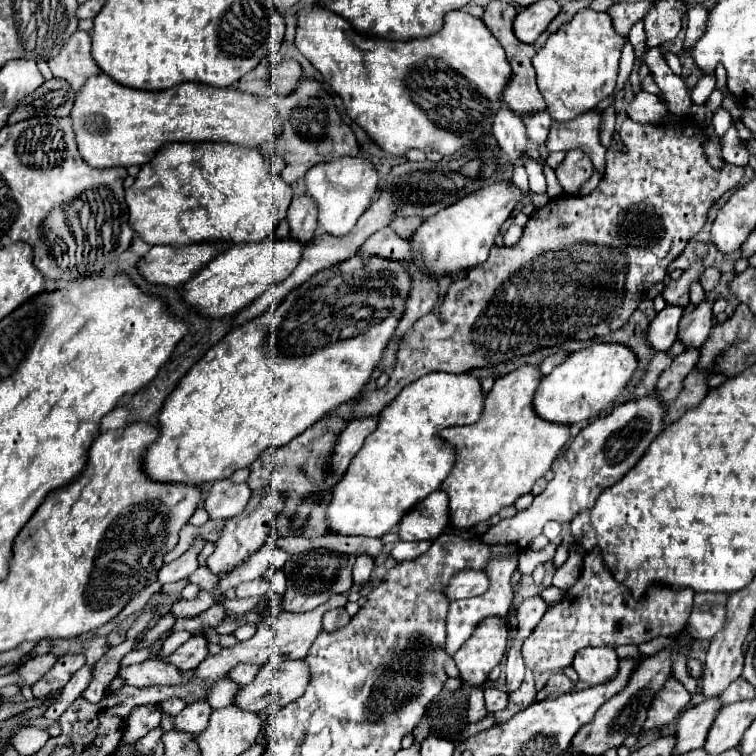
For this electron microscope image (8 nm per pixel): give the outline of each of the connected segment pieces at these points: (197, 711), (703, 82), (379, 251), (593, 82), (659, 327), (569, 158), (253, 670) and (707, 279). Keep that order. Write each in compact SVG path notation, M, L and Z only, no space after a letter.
M195 702L185 706L177 716L175 716L175 730L177 732L187 732L187 734L201 734L207 724L209 724L209 716L211 716L211 708L207 702Z
M715 74L703 76L703 78L695 84L695 88L693 88L693 92L691 92L693 104L705 104L705 100L709 98L709 94L711 94L713 90L715 90Z
M383 228L383 230L375 232L359 248L359 254L363 256L363 260L367 260L371 256L381 256L387 260L407 260L409 252L411 252L409 242L399 238L391 228Z
M593 8L579 10L567 24L547 38L541 50L533 56L533 66L539 92L545 98L547 112L553 120L573 120L595 108L613 92L623 44L625 36L615 32L611 16Z
M665 306L649 324L649 332L645 334L647 344L657 352L667 352L671 348L671 344L675 342L677 324L679 324L681 316L683 316L683 308Z
M573 150L565 154L565 160L559 164L555 172L565 194L579 194L583 184L593 174L593 162L581 150Z
M241 664L241 666L237 666L237 668L233 668L229 672L229 678L235 684L243 686L243 684L249 684L249 680L253 680L257 676L257 672L259 672L259 666L255 666L255 664Z
M717 269L707 270L705 275L701 276L700 283L706 292L710 292L715 288L715 285L720 279L720 272Z

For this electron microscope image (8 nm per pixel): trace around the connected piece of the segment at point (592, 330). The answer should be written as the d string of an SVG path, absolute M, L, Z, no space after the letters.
M627 118L619 134L627 152L606 152L605 174L599 186L587 196L551 198L529 216L523 236L515 246L493 246L483 264L467 270L465 278L453 282L439 302L437 314L433 310L421 316L403 336L389 382L373 392L363 392L349 420L377 416L409 382L425 374L439 370L465 374L475 368L509 362L539 348L605 336L629 320L641 302L639 292L643 284L665 278L667 266L703 228L709 208L725 192L738 187L745 172L743 167L726 162L723 171L713 170L705 158L703 138L683 130L639 124Z

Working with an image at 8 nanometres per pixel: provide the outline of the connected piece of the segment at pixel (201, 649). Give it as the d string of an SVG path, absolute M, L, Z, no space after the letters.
M193 636L181 648L177 648L173 652L173 656L169 656L169 660L165 660L165 662L173 664L179 670L193 670L207 658L207 644L209 644L209 640Z

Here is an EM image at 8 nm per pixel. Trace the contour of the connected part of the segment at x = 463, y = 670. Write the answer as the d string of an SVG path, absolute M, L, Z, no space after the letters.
M485 618L453 656L459 678L471 686L483 684L487 674L501 662L507 650L507 638L509 628L503 618Z

